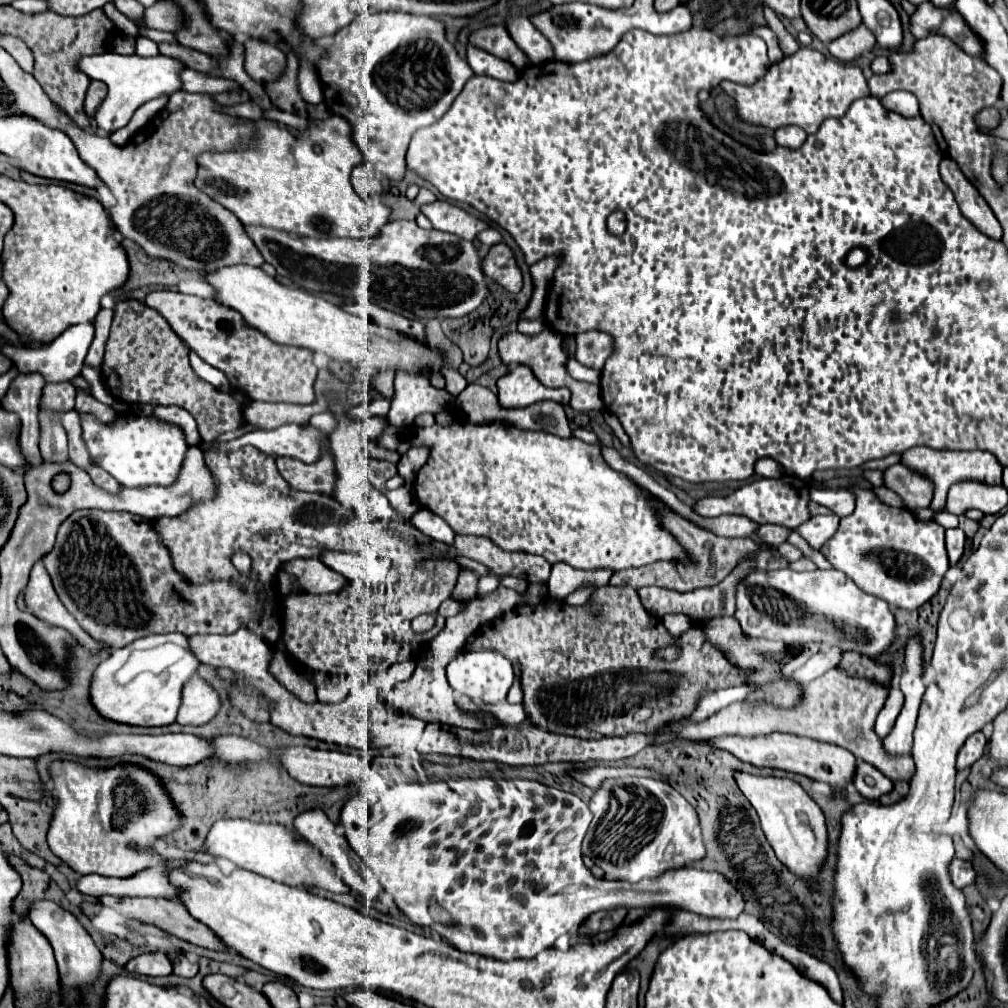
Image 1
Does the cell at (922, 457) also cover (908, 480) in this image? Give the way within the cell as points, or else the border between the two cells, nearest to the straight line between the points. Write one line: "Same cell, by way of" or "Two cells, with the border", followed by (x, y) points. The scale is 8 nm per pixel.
Two cells, with the border (900, 463), (907, 465), (907, 468), (910, 468), (913, 472), (926, 476), (933, 483), (934, 492), (930, 508)

